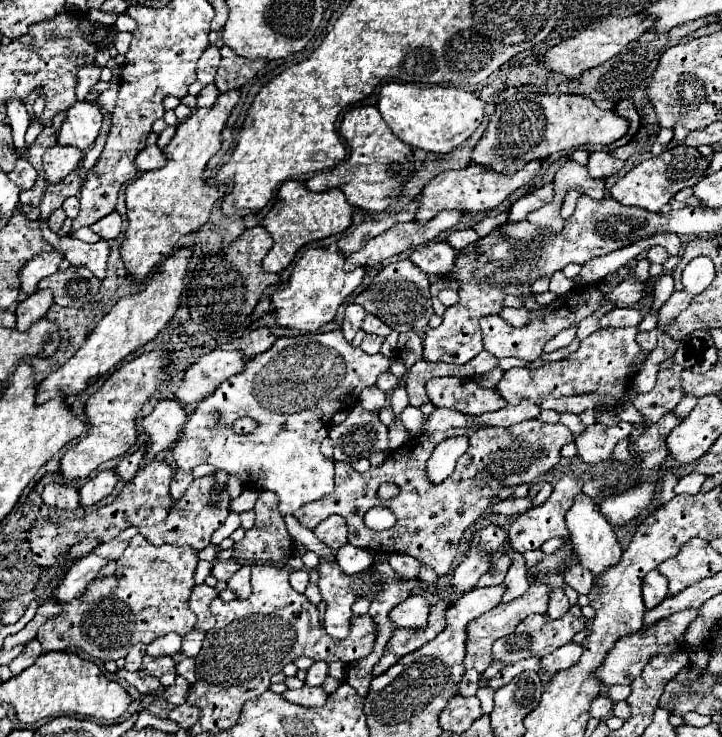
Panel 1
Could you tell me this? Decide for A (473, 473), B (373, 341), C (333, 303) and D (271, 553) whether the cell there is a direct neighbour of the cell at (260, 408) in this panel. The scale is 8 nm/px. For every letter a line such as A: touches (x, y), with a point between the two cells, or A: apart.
A: touches (324, 494)
B: touches (368, 352)
C: touches (307, 331)
D: touches (277, 498)

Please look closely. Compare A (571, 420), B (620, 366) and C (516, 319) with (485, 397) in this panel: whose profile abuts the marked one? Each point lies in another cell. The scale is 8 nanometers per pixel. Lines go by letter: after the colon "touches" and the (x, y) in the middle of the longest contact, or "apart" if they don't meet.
A: apart
B: touches (501, 395)
C: apart

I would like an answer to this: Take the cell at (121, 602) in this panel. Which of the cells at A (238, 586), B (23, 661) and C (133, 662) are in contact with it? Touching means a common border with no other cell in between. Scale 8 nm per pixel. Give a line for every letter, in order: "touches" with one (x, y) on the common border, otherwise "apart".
A: apart
B: touches (39, 644)
C: touches (133, 645)

